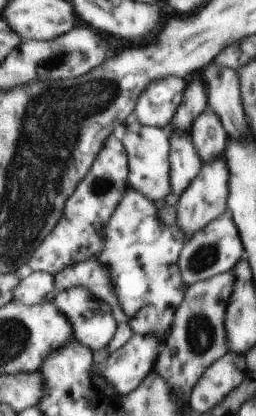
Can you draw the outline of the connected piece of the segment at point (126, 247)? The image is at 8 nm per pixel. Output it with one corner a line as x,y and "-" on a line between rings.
126,187
124,197
102,229
102,251
96,261
107,265
114,294
133,334
154,335
163,341
168,337
172,319
184,301
187,289
178,267
185,241
185,235
177,224
165,225
160,220
154,202
138,189

